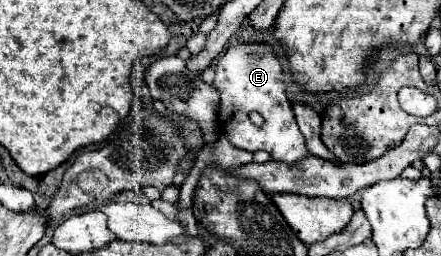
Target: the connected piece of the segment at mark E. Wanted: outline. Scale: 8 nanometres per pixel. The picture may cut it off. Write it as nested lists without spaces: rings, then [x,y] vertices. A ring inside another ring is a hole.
[[[269,42],[233,44],[219,54],[215,74],[217,76],[213,84],[221,90],[218,122],[221,124],[221,132],[235,148],[247,152],[265,150],[271,154],[273,160],[285,162],[289,166],[309,156],[307,142],[303,140],[303,134],[295,122],[295,114],[285,92],[285,72],[275,44]],[[253,110],[263,116],[265,120],[263,126],[255,126],[249,120],[247,112]]]

